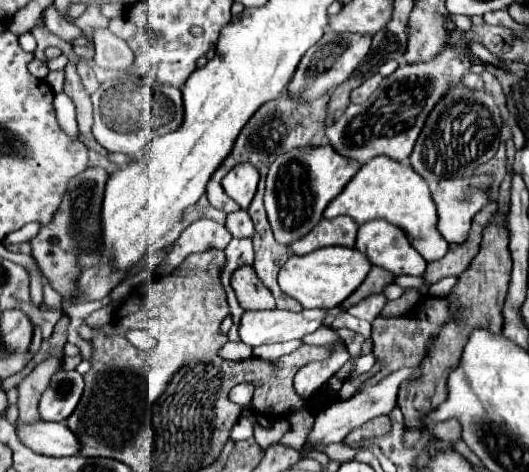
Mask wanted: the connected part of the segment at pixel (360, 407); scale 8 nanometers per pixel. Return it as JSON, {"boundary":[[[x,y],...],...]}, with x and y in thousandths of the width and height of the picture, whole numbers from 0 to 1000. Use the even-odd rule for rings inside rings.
{"boundary":[[[758,780],[743,792],[735,792],[732,801],[724,801],[716,814],[709,814],[705,822],[694,822],[679,835],[671,835],[667,843],[660,847],[633,847],[626,852],[611,873],[599,877],[599,894],[592,903],[592,911],[584,915],[580,932],[577,932],[577,945],[573,945],[573,958],[584,962],[584,941],[603,941],[603,945],[614,945],[614,941],[629,941],[629,936],[648,936],[652,924],[667,911],[667,907],[679,907],[686,903],[690,894],[698,894],[701,886],[709,881],[720,881],[720,877],[732,877],[743,869],[747,852],[750,852],[750,826],[754,826],[754,814],[773,805],[773,801],[788,801],[792,797],[792,784],[788,780]]]}

